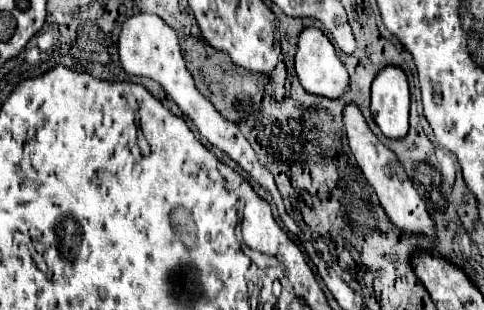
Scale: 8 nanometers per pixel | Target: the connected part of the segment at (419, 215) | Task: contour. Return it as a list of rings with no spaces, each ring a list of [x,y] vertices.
[[[348,103],[344,107],[344,127],[346,127],[346,137],[348,137],[348,145],[352,149],[352,155],[358,163],[358,167],[362,169],[366,181],[372,185],[372,189],[376,191],[378,199],[380,199],[380,205],[384,207],[386,215],[394,221],[394,225],[402,231],[408,231],[408,233],[422,233],[422,235],[428,235],[432,237],[434,235],[434,223],[430,219],[430,215],[426,213],[426,205],[422,203],[420,195],[416,193],[412,181],[408,179],[400,159],[396,157],[394,151],[390,151],[384,143],[380,143],[380,139],[370,131],[362,111],[358,105],[354,103]]]

